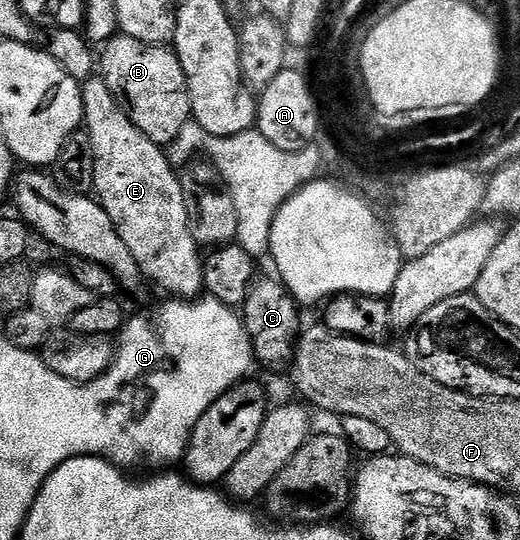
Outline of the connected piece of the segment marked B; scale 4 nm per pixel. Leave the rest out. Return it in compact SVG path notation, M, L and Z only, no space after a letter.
M118 33L100 48L99 75L122 111L152 142L160 145L174 143L181 130L191 122L187 77L172 46L135 41L135 37Z

